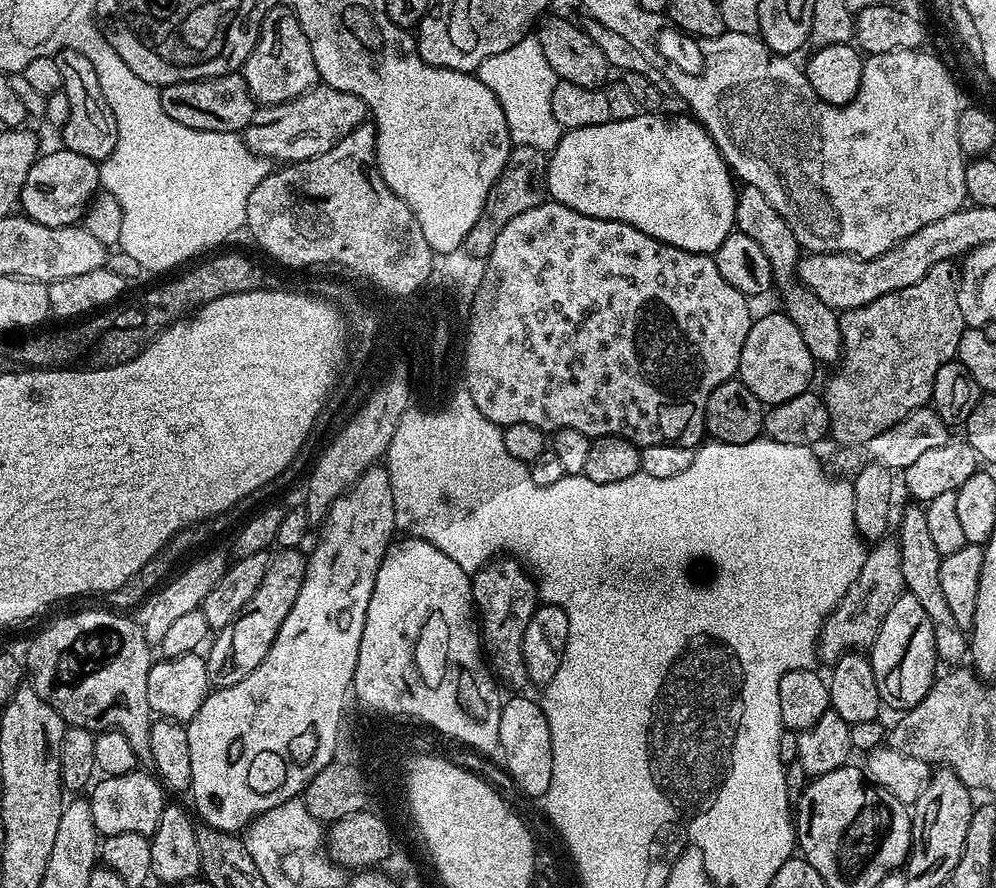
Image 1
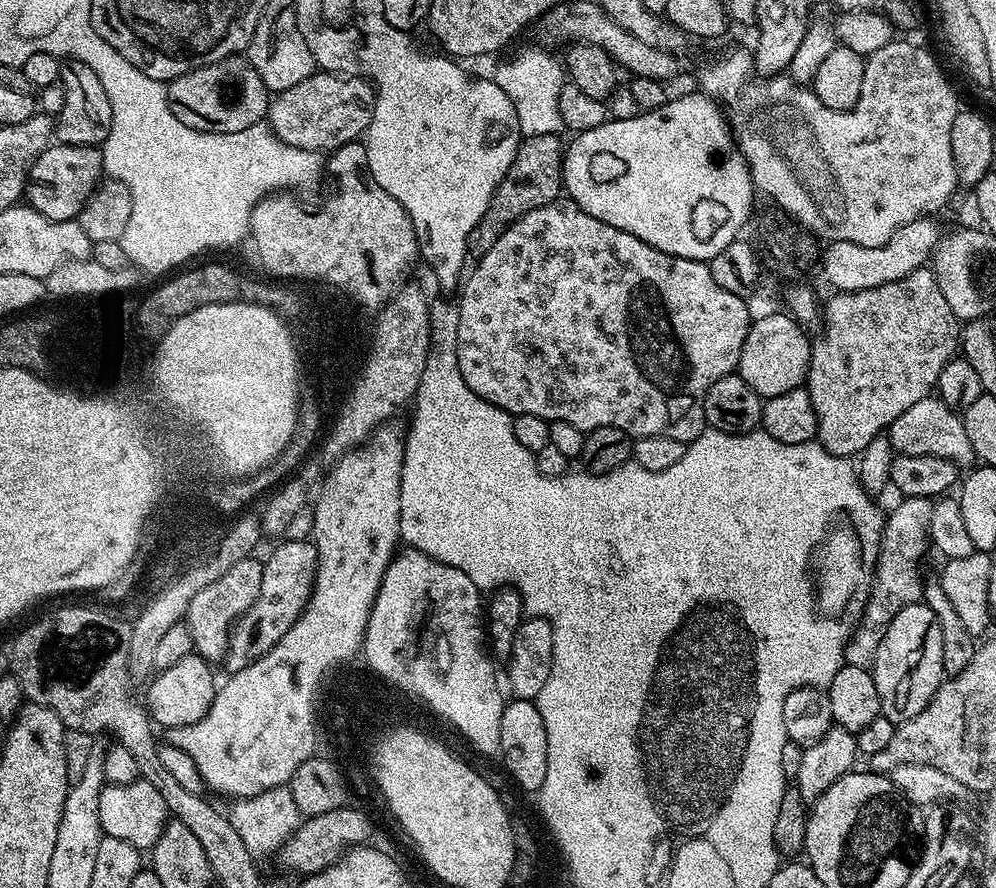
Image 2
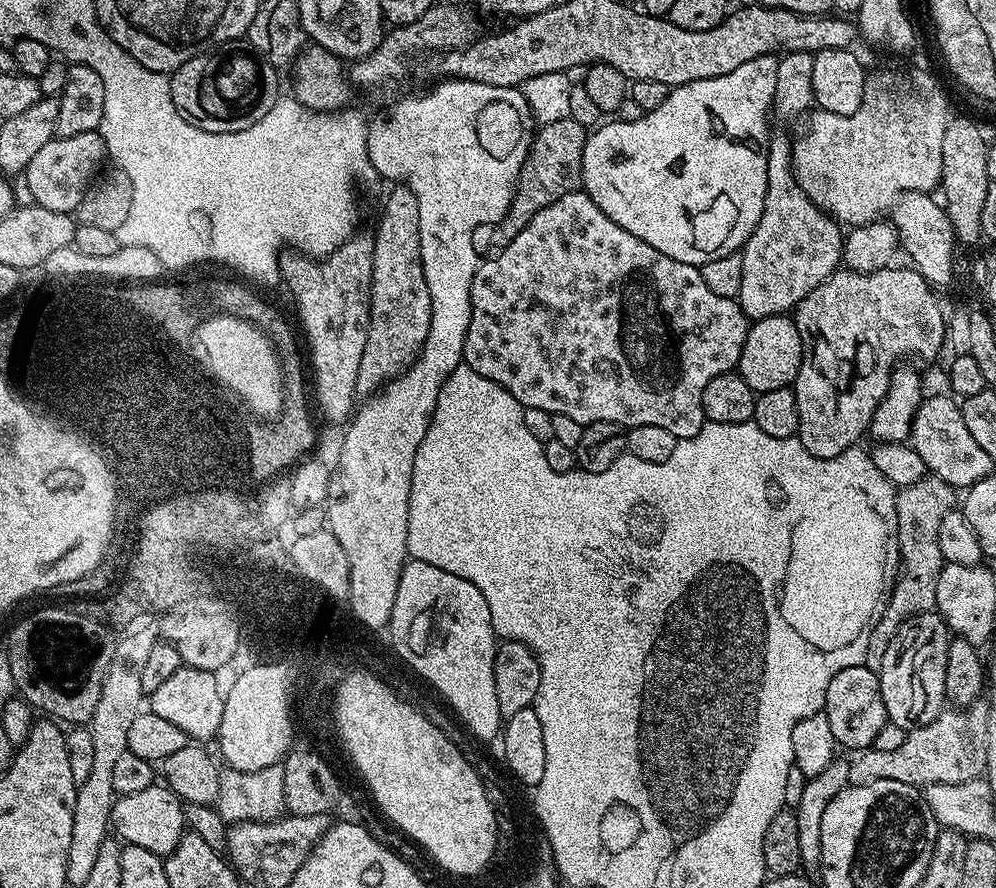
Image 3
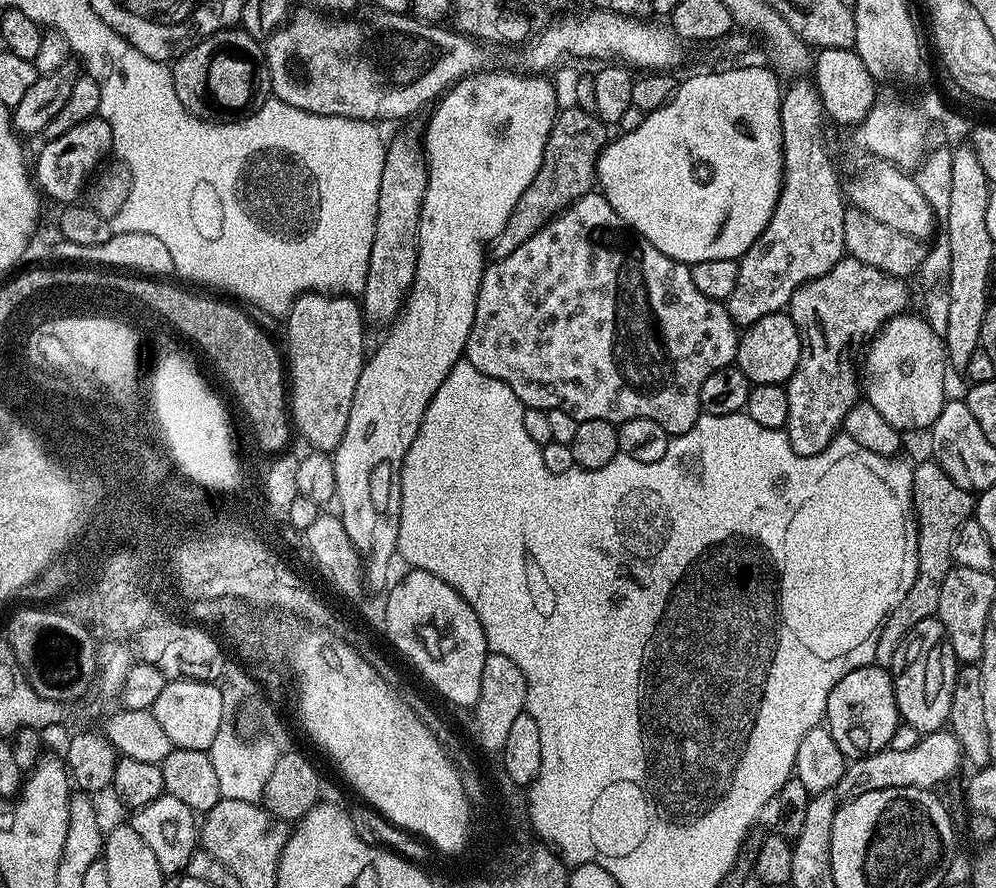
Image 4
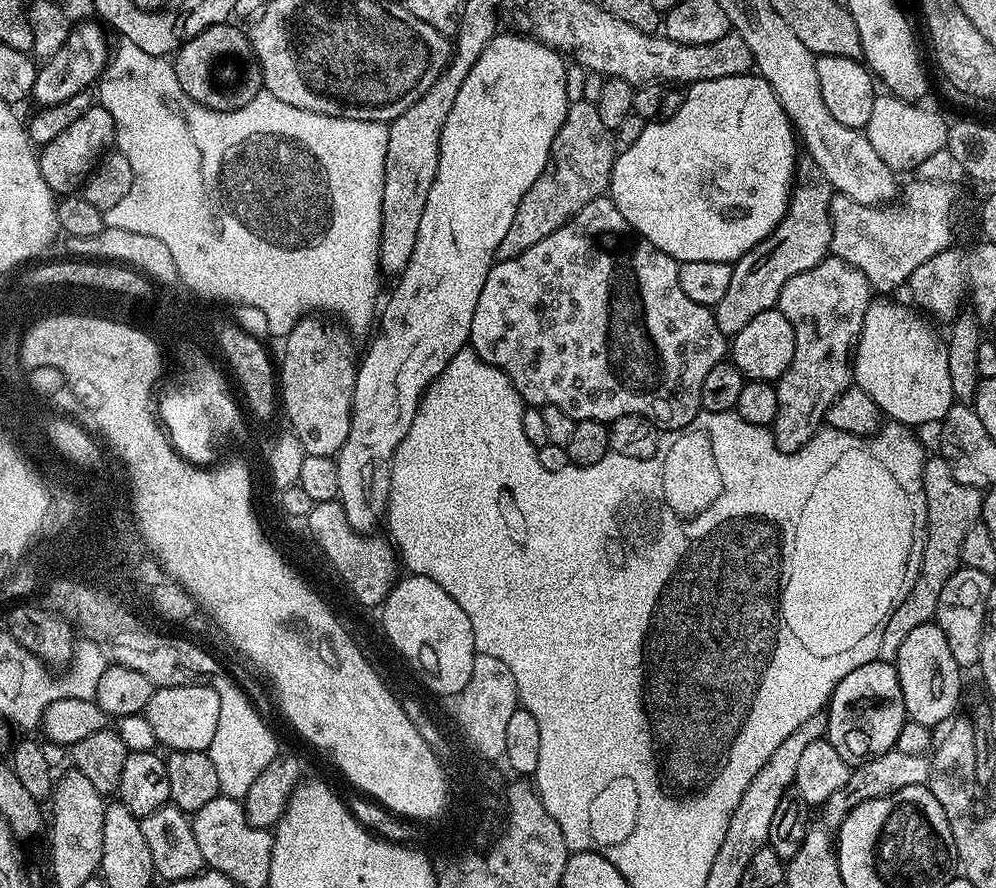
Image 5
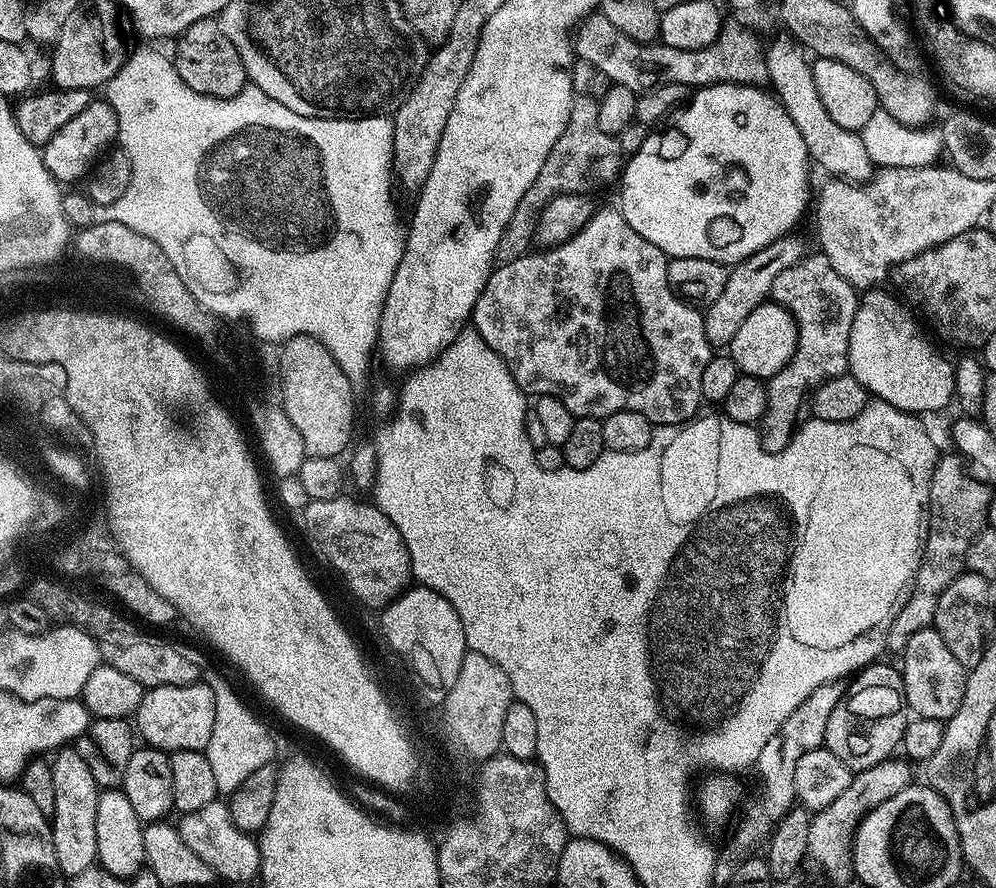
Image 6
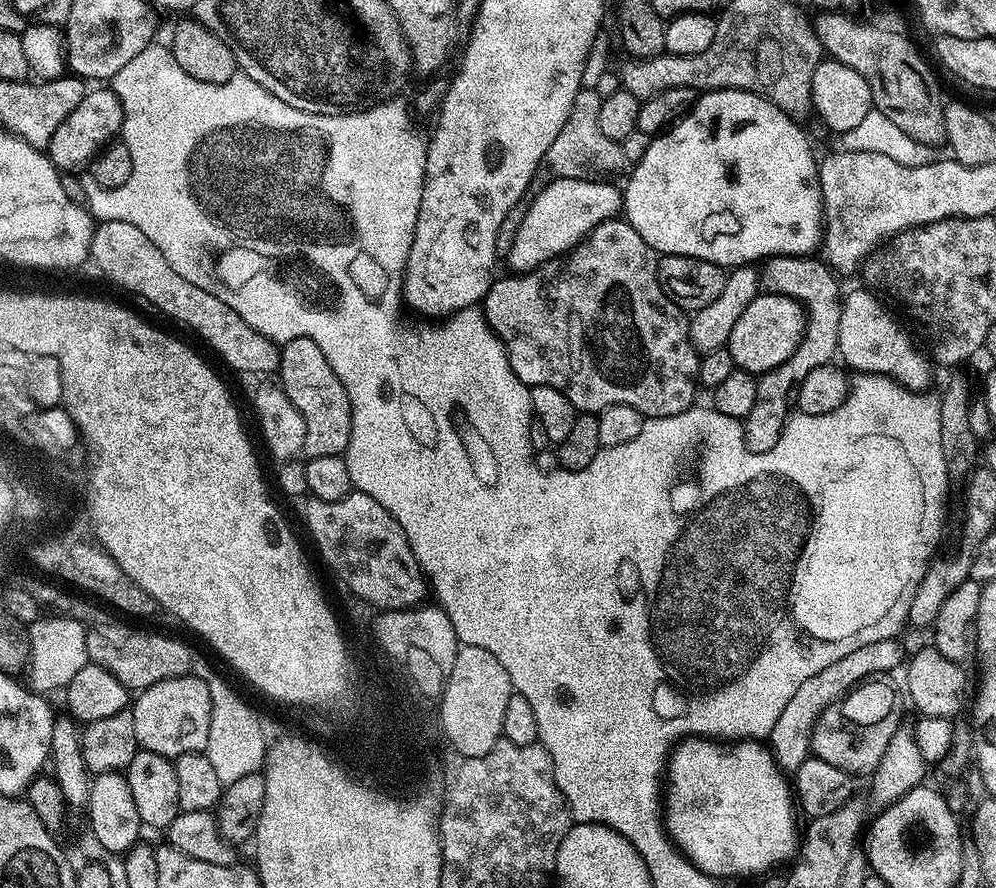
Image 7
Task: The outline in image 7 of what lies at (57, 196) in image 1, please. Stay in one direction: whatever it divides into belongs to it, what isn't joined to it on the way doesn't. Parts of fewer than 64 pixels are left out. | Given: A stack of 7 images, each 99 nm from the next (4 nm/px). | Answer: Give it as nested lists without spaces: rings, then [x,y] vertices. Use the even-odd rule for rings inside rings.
[[[96,86],[93,90],[85,91],[82,102],[74,106],[74,110],[54,130],[54,138],[50,138],[46,155],[52,165],[61,173],[80,174],[91,165],[92,161],[100,155],[102,149],[113,143],[121,135],[124,126],[124,111],[118,94],[111,86]]]

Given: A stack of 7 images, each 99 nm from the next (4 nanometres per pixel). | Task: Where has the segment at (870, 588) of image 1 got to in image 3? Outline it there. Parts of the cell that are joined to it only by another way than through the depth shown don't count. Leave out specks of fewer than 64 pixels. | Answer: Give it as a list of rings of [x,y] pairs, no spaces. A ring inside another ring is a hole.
[[[925,474],[918,482],[897,491],[898,530],[896,537],[900,543],[898,575],[883,617],[880,623],[873,627],[870,634],[870,642],[866,649],[867,667],[873,670],[879,669],[886,646],[890,646],[896,629],[902,621],[909,620],[920,612],[930,612],[935,609],[938,574],[945,566],[942,550],[938,550],[938,528],[942,526],[942,518],[946,518],[946,514],[953,511],[955,504],[952,503],[955,500],[957,503],[958,496],[952,485],[931,474]]]

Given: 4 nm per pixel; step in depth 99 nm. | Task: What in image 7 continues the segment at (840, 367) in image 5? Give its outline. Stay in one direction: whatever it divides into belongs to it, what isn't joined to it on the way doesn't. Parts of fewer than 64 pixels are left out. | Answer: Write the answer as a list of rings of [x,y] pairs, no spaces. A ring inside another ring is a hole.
[[[811,255],[807,256],[770,256],[763,261],[762,267],[758,272],[758,284],[765,293],[790,296],[794,300],[800,301],[804,305],[806,313],[806,331],[800,344],[796,347],[796,352],[782,366],[774,366],[774,370],[763,373],[758,379],[758,394],[754,397],[754,406],[750,409],[750,414],[744,417],[744,447],[751,452],[770,452],[777,442],[782,439],[784,434],[784,423],[788,421],[790,409],[794,404],[796,388],[810,374],[810,370],[816,369],[823,364],[831,364],[838,356],[838,318],[842,318],[842,291],[837,273],[828,266],[823,259],[812,260]]]

